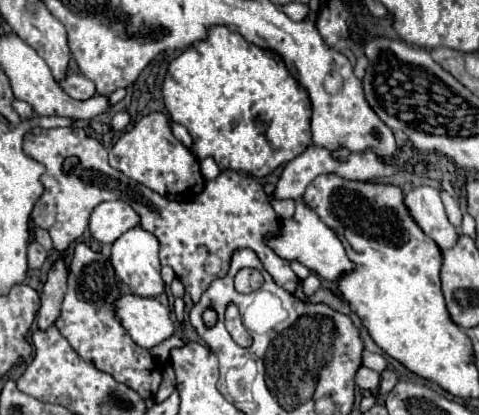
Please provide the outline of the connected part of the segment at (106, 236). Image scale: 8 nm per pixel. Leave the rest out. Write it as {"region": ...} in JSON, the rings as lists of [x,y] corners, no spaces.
{"region":[[[105,201],[99,203],[89,221],[89,229],[99,243],[113,243],[125,231],[139,225],[139,215],[125,201]]]}

